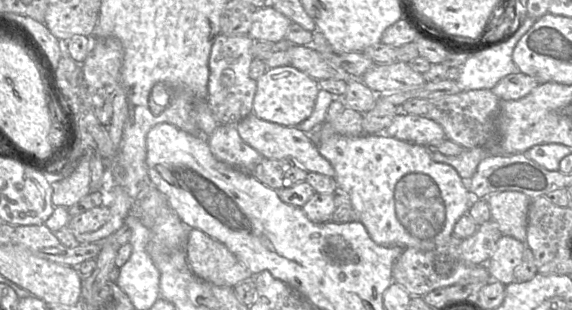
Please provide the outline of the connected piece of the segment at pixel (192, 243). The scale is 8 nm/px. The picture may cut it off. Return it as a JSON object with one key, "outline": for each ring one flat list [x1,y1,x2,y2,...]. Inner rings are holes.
{"outline":[[199,229,189,232,187,261,196,276,217,286,234,288,243,280,255,277,224,244]]}

